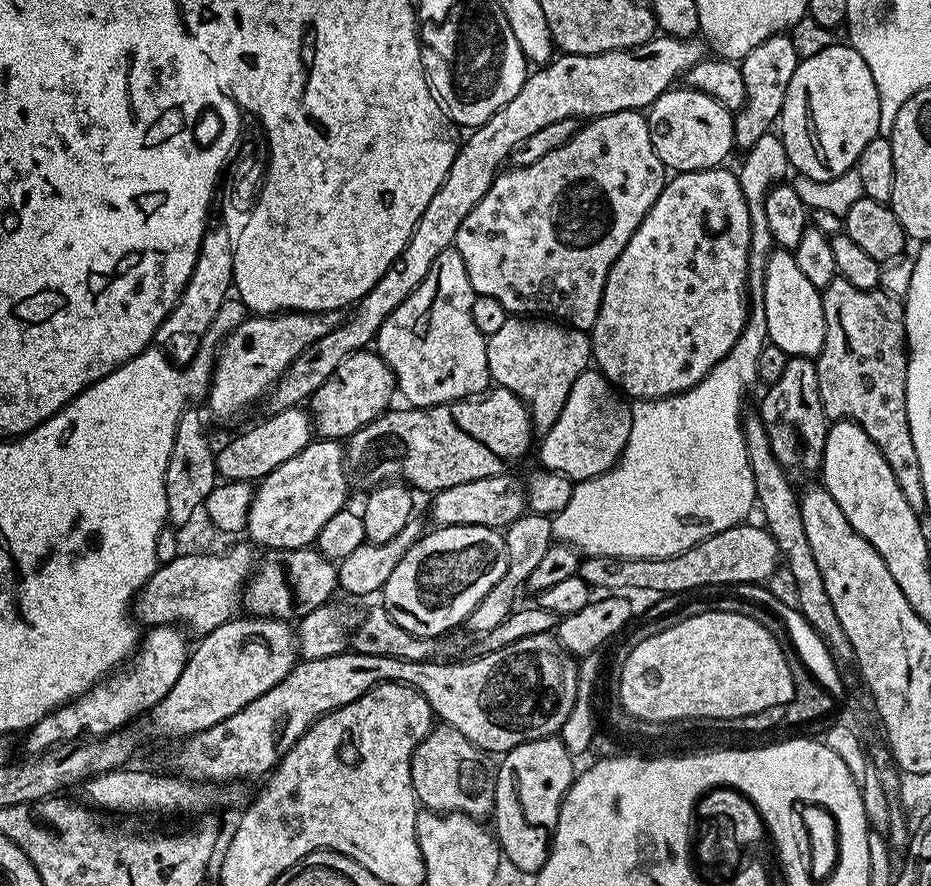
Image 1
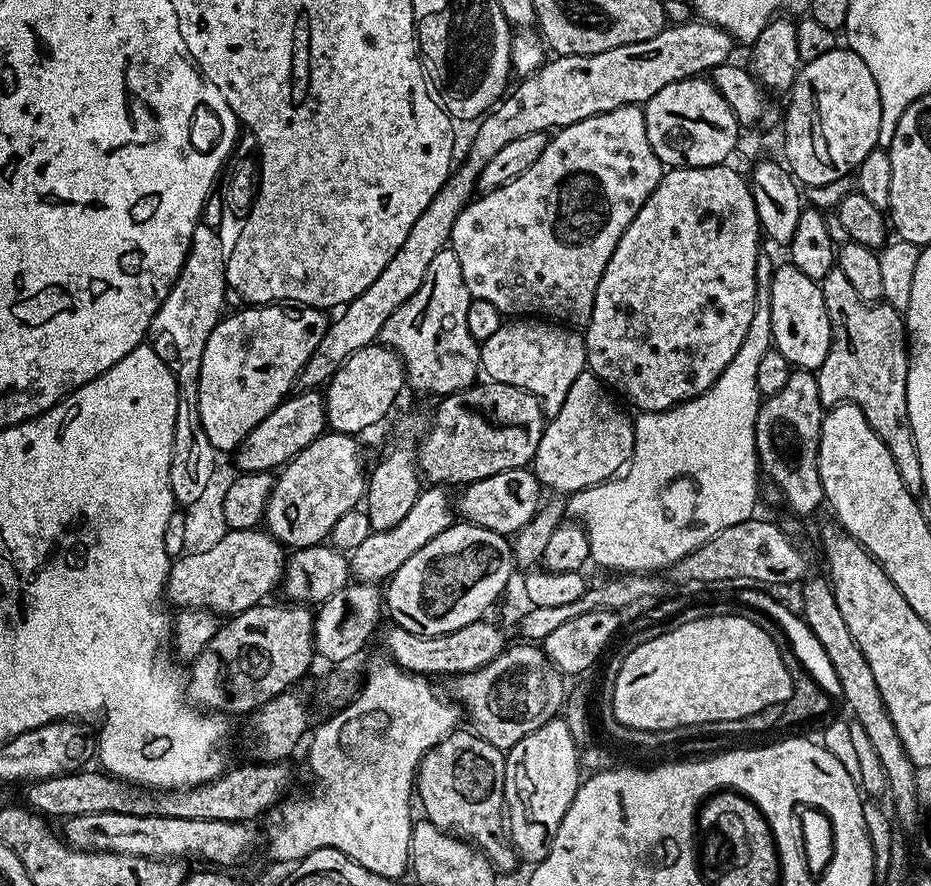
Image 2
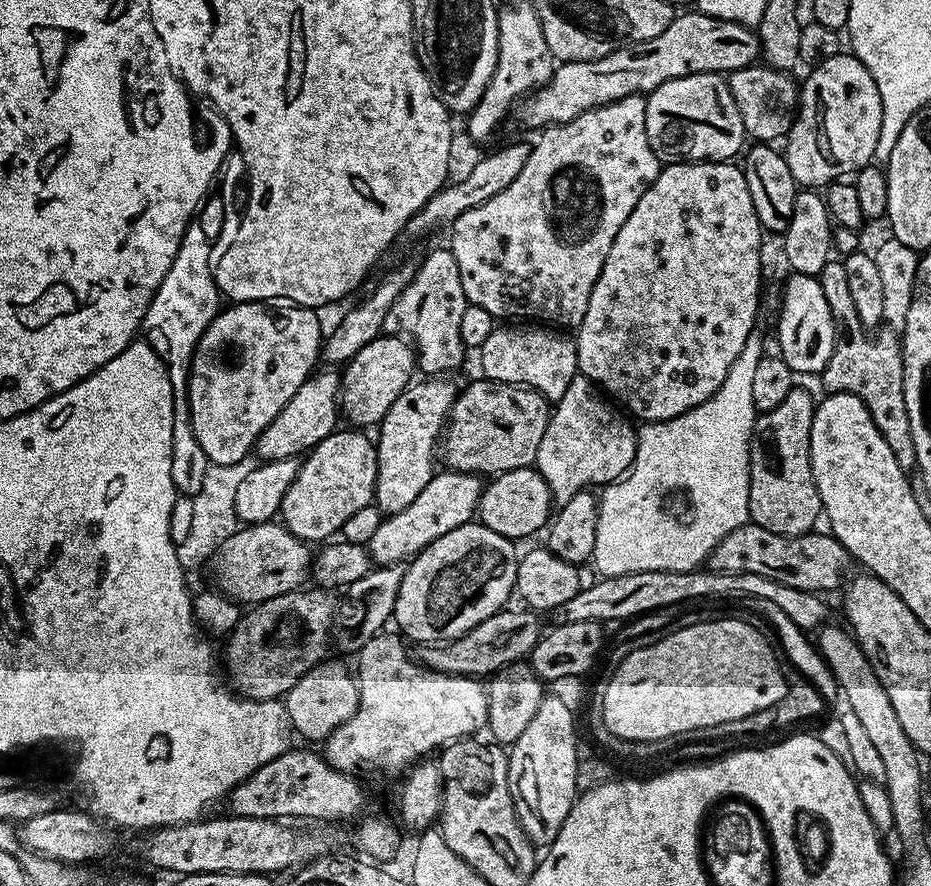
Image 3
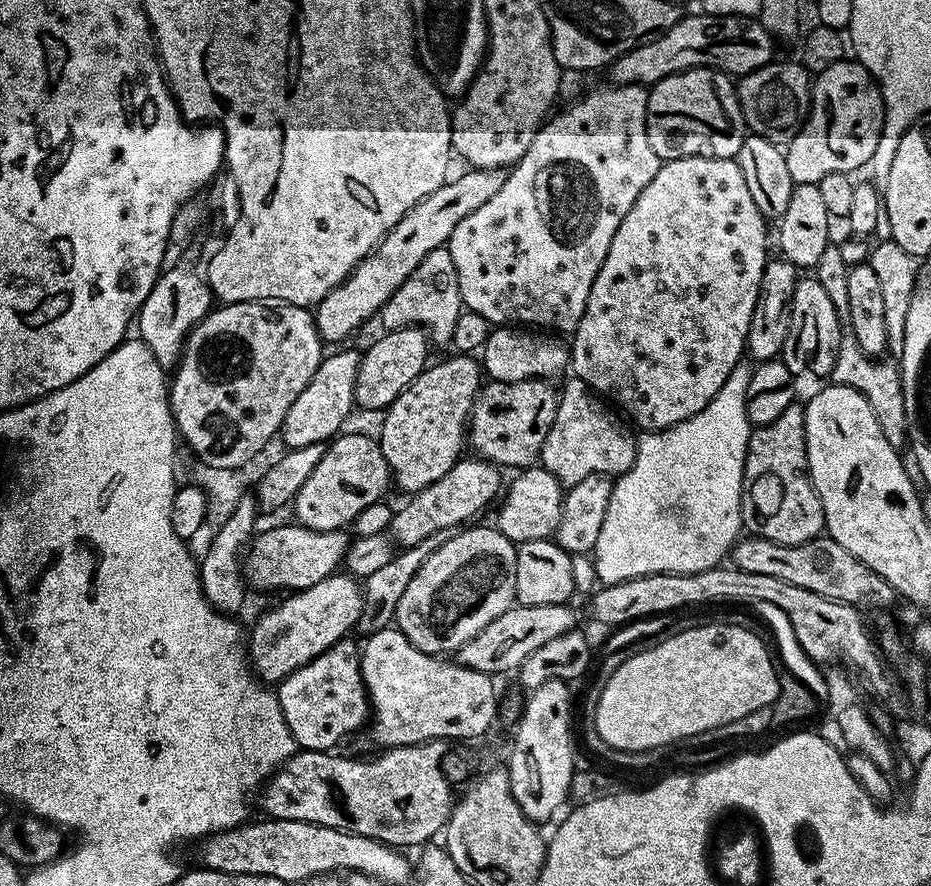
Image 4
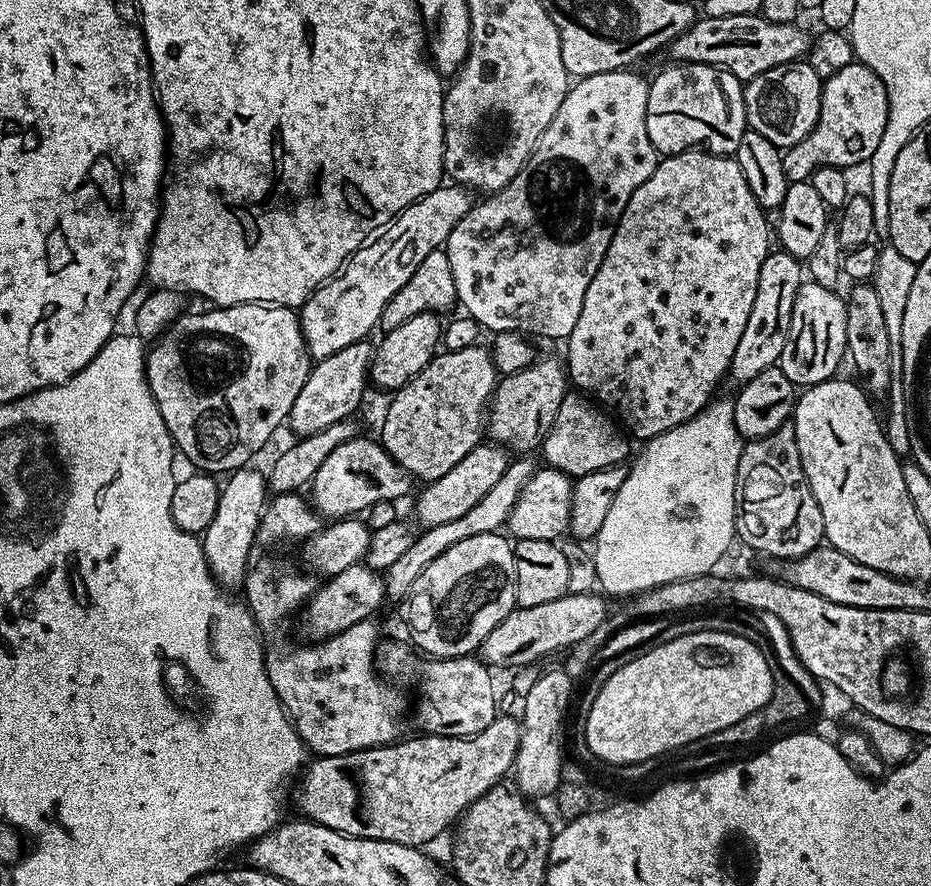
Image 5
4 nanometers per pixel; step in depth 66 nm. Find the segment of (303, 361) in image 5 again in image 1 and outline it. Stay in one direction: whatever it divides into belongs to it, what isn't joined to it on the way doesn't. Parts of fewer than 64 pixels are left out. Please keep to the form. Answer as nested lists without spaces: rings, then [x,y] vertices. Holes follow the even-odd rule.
[[[339,311],[335,312],[281,312],[279,314],[252,314],[224,337],[212,366],[212,382],[208,386],[206,403],[220,420],[232,420],[251,400],[265,395],[277,378],[322,334],[330,334],[340,325]]]

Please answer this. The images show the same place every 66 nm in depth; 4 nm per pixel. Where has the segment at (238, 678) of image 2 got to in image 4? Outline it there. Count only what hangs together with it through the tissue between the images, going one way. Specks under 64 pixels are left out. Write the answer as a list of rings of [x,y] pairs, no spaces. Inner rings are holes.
[[[347,574],[327,576],[322,582],[314,582],[314,586],[285,596],[288,597],[281,604],[274,605],[257,618],[246,640],[255,675],[268,686],[279,685],[281,680],[345,639],[351,633],[348,631],[359,625],[364,609],[361,581]]]

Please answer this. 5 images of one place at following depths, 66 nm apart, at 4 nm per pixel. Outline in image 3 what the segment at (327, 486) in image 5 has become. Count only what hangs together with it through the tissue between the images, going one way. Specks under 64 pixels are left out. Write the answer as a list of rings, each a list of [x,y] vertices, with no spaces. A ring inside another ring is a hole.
[[[348,431],[352,432],[331,432],[303,457],[290,490],[286,490],[286,498],[282,498],[279,519],[299,540],[327,541],[339,533],[350,514],[358,514],[358,510],[373,503],[378,474],[375,443],[360,433],[363,431]]]

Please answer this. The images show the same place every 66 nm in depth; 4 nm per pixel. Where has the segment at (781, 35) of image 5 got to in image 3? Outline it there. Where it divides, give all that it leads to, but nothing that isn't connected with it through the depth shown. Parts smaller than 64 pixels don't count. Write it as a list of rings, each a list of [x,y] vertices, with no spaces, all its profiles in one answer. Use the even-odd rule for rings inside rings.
[[[699,10],[691,11],[681,11],[658,38],[626,44],[590,62],[557,63],[552,77],[515,105],[514,116],[528,128],[543,130],[570,122],[591,108],[618,102],[627,96],[644,96],[674,78],[703,72],[727,74],[761,59],[759,35],[749,25],[710,18]]]

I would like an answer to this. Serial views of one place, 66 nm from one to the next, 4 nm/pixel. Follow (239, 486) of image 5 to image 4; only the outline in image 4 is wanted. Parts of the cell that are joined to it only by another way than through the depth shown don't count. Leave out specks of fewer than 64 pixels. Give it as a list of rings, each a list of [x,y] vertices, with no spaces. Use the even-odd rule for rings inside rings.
[[[245,494],[238,502],[238,506],[234,506],[234,514],[230,514],[230,518],[226,518],[226,522],[222,522],[222,526],[212,539],[210,550],[199,561],[200,585],[210,606],[214,606],[219,612],[236,614],[236,611],[244,604],[246,581],[242,561],[246,555],[246,549],[257,531],[256,516],[258,517],[258,505],[251,495]]]

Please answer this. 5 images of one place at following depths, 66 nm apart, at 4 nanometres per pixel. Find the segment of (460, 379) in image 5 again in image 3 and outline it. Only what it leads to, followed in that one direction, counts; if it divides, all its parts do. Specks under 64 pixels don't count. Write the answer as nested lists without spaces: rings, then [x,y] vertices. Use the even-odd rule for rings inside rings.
[[[452,378],[420,379],[409,384],[405,392],[398,394],[394,406],[390,406],[390,410],[386,410],[380,420],[380,437],[374,440],[378,462],[374,503],[385,514],[406,510],[406,506],[410,506],[418,494],[422,494],[426,482],[430,482],[437,471],[438,445],[458,395],[458,384]]]

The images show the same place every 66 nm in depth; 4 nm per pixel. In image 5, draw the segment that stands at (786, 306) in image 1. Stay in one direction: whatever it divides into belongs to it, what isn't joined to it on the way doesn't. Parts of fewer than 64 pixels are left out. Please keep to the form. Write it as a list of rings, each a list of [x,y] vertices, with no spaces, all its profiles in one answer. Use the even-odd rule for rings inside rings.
[[[811,282],[800,285],[794,298],[794,314],[790,318],[790,334],[780,355],[779,368],[797,386],[820,384],[837,375],[848,351],[846,316],[848,306],[839,291]]]

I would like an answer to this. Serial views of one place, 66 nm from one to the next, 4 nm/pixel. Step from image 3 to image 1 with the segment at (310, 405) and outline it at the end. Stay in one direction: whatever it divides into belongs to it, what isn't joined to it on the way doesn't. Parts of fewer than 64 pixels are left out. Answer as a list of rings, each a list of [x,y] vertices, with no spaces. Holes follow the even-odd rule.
[[[303,407],[287,408],[281,412],[265,415],[265,417],[265,420],[258,421],[249,432],[240,432],[229,444],[224,444],[221,448],[219,445],[218,451],[215,453],[216,471],[224,480],[259,482],[269,476],[275,468],[282,466],[282,462],[290,462],[290,458],[294,458],[294,454],[298,454],[307,444],[312,443],[314,429],[309,413]]]

